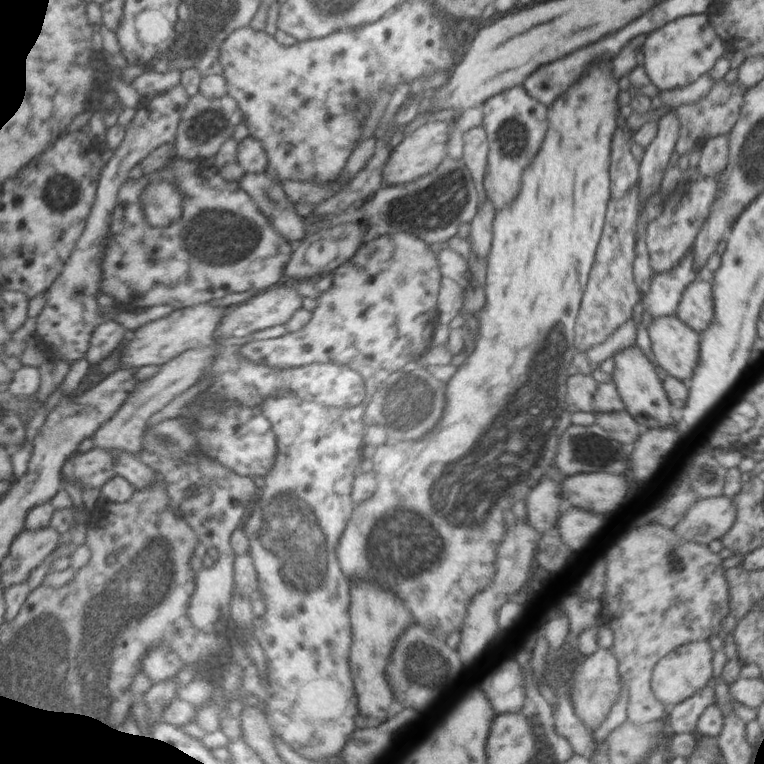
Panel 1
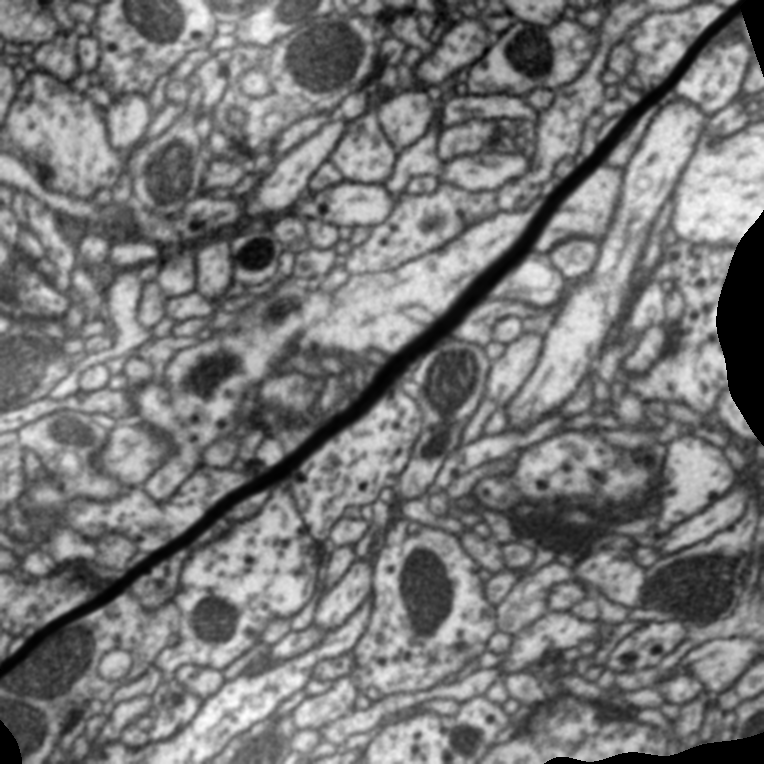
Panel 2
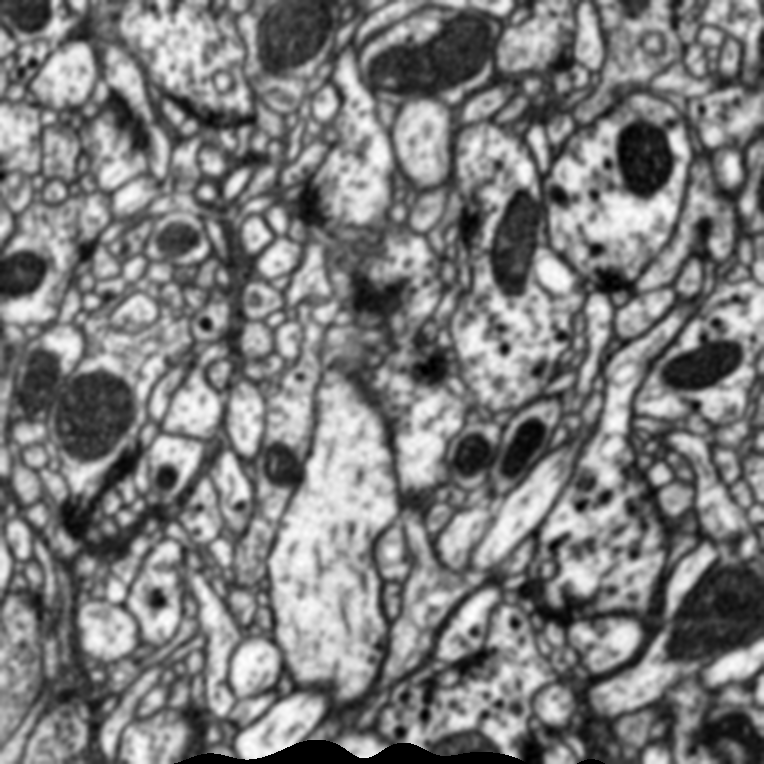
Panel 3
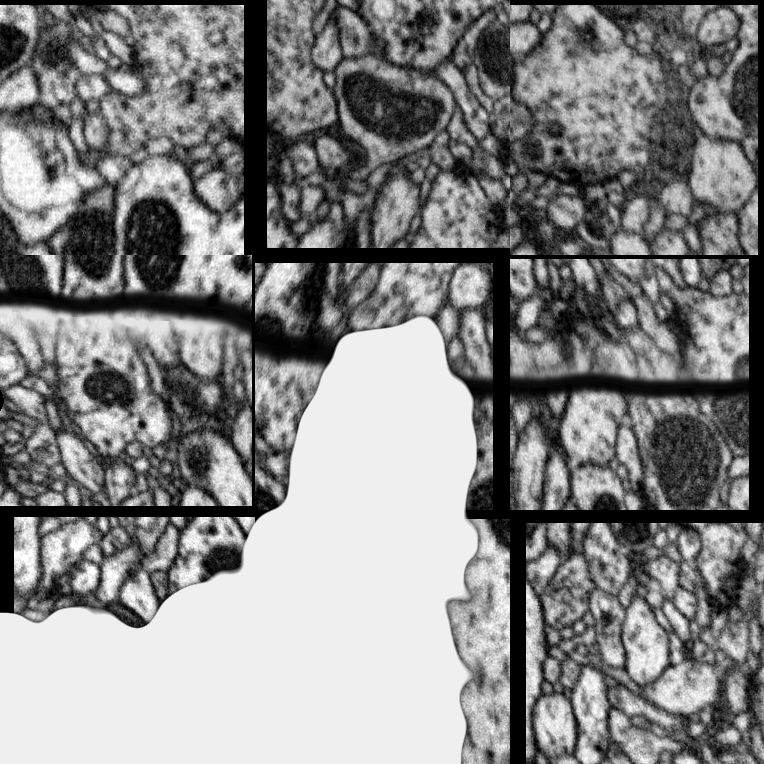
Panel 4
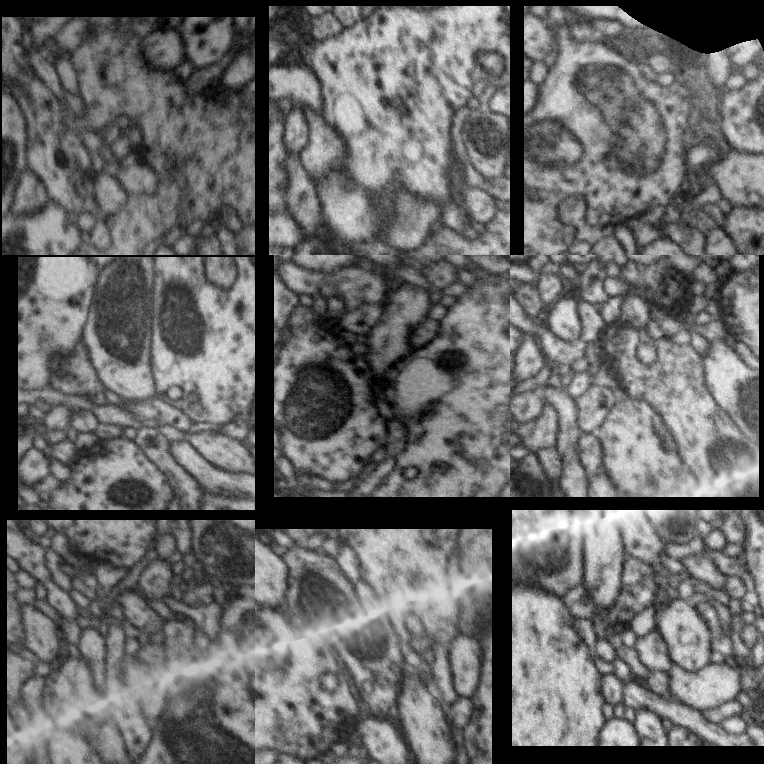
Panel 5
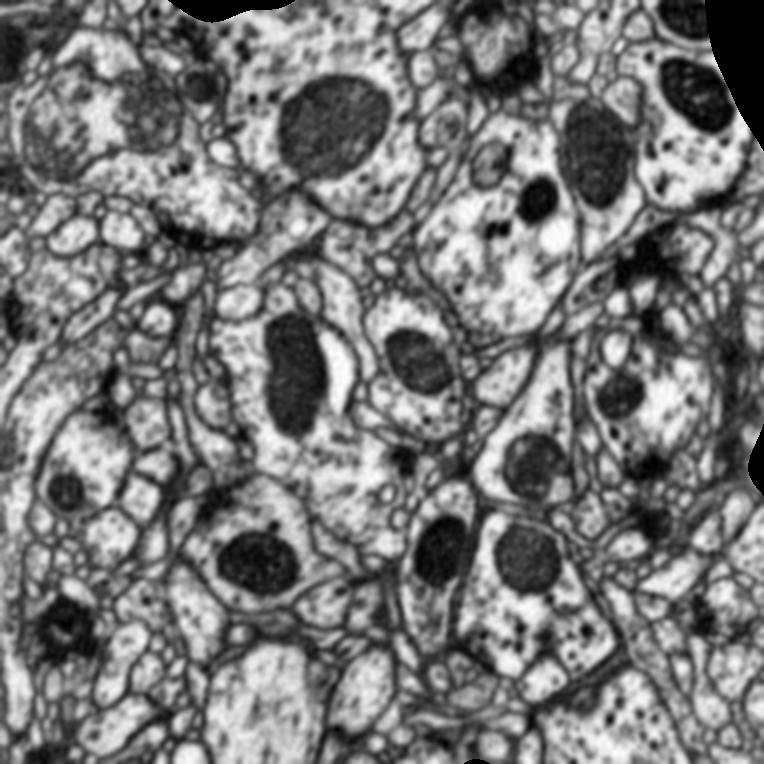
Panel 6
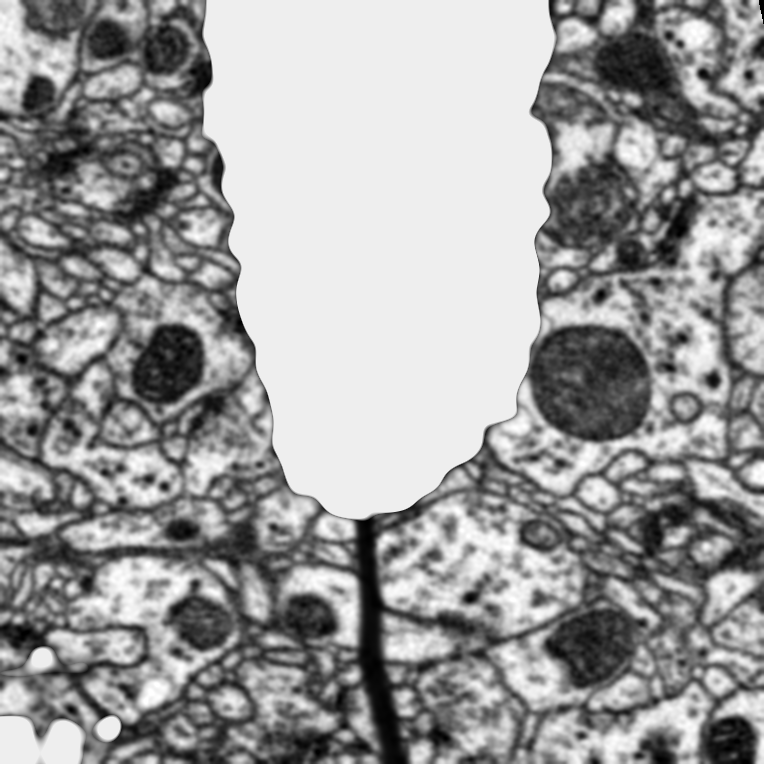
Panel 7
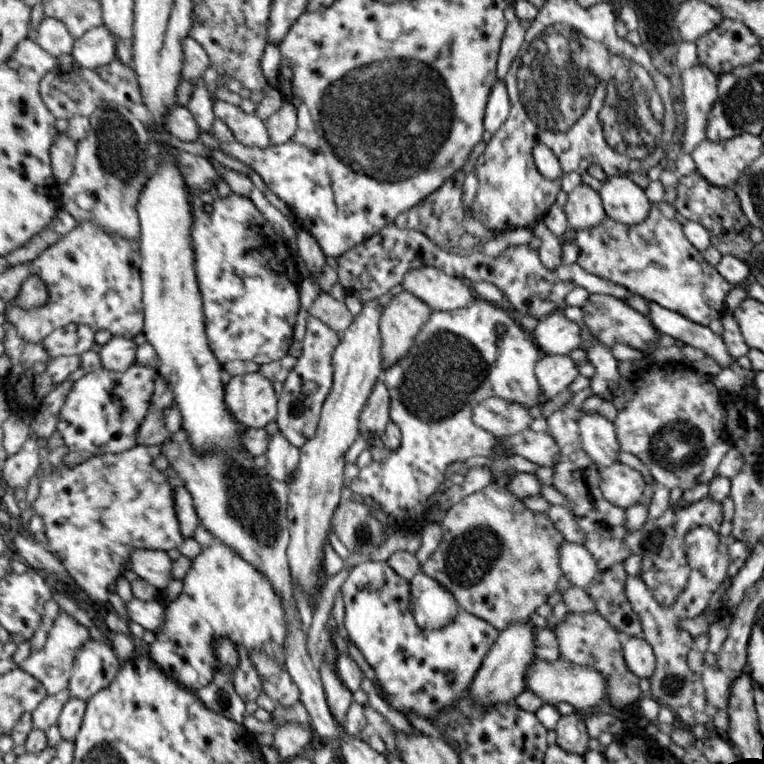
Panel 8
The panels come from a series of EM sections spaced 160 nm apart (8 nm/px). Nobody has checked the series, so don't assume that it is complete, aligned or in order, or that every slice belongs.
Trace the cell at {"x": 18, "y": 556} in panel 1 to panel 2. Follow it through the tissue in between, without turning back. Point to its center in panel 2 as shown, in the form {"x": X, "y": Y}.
{"x": 126, "y": 712}

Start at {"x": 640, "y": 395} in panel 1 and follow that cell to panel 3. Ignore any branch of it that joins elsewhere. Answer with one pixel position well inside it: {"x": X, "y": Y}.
{"x": 244, "y": 409}

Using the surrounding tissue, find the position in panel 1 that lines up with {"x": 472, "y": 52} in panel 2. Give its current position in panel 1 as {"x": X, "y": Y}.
{"x": 753, "y": 230}

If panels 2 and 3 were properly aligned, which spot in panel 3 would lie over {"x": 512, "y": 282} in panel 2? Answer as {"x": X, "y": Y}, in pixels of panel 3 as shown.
{"x": 398, "y": 536}

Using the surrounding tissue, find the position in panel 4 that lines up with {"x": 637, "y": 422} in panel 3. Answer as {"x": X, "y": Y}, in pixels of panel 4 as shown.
{"x": 179, "y": 461}

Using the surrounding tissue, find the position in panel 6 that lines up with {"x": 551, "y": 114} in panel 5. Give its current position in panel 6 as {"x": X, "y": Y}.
{"x": 132, "y": 82}

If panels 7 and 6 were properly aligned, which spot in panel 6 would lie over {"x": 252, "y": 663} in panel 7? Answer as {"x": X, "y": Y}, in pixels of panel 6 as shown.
{"x": 569, "y": 532}

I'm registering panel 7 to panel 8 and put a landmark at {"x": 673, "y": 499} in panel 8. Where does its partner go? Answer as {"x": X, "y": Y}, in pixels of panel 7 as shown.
{"x": 180, "y": 180}

